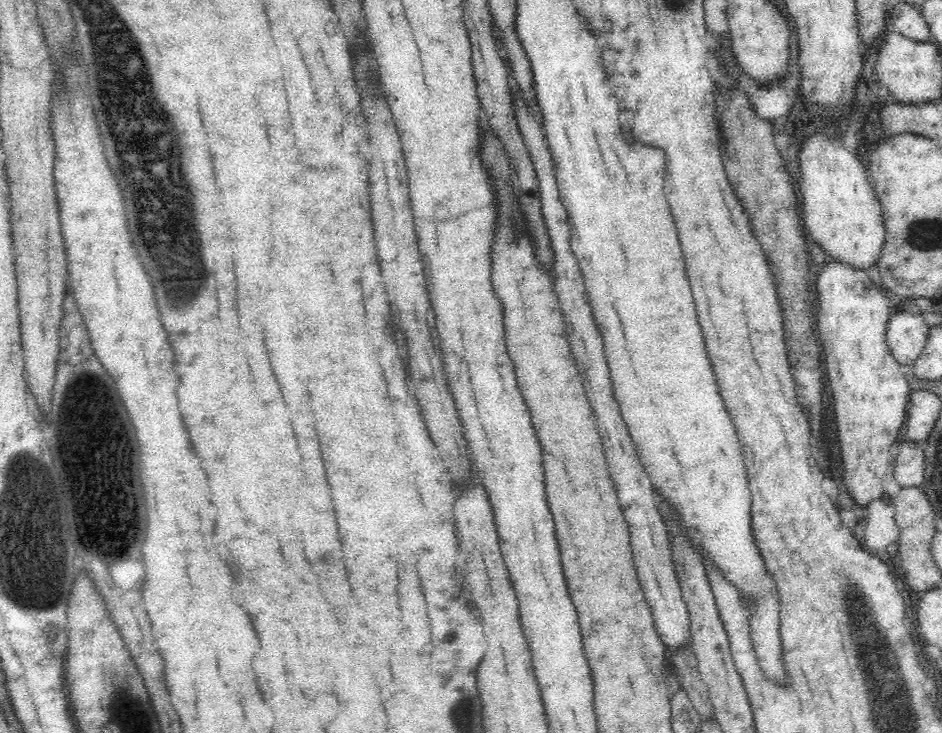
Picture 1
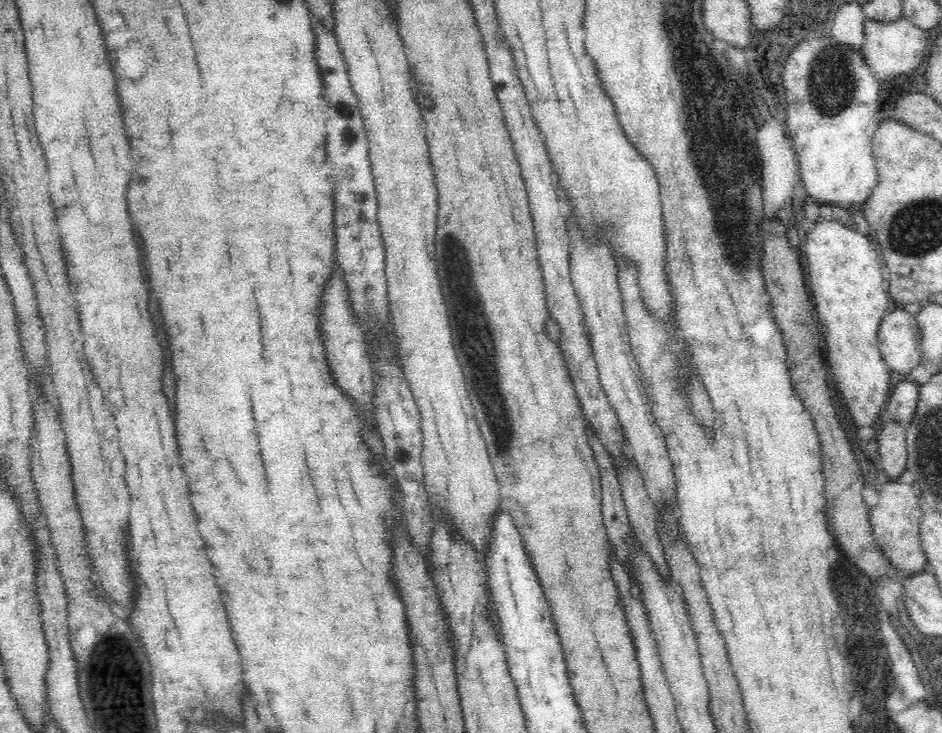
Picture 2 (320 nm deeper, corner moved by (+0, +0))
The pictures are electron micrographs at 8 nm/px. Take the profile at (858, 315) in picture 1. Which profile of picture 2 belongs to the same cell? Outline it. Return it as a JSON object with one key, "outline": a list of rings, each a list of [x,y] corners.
{"outline":[[[818,218],[811,226],[807,226],[804,254],[808,263],[808,280],[812,289],[811,299],[817,313],[817,321],[821,326],[824,342],[827,346],[825,358],[830,364],[832,387],[846,402],[859,428],[872,426],[878,420],[880,408],[890,398],[890,373],[888,365],[882,360],[877,345],[877,334],[880,322],[890,310],[892,300],[888,294],[887,276],[881,268],[881,258],[876,252],[876,241],[868,239],[856,228],[850,228],[835,219]]]}

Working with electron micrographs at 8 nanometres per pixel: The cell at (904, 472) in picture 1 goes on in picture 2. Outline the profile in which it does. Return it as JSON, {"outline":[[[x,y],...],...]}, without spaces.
{"outline":[[[894,419],[883,420],[875,436],[878,459],[886,479],[895,480],[907,470],[907,444],[905,426]]]}

